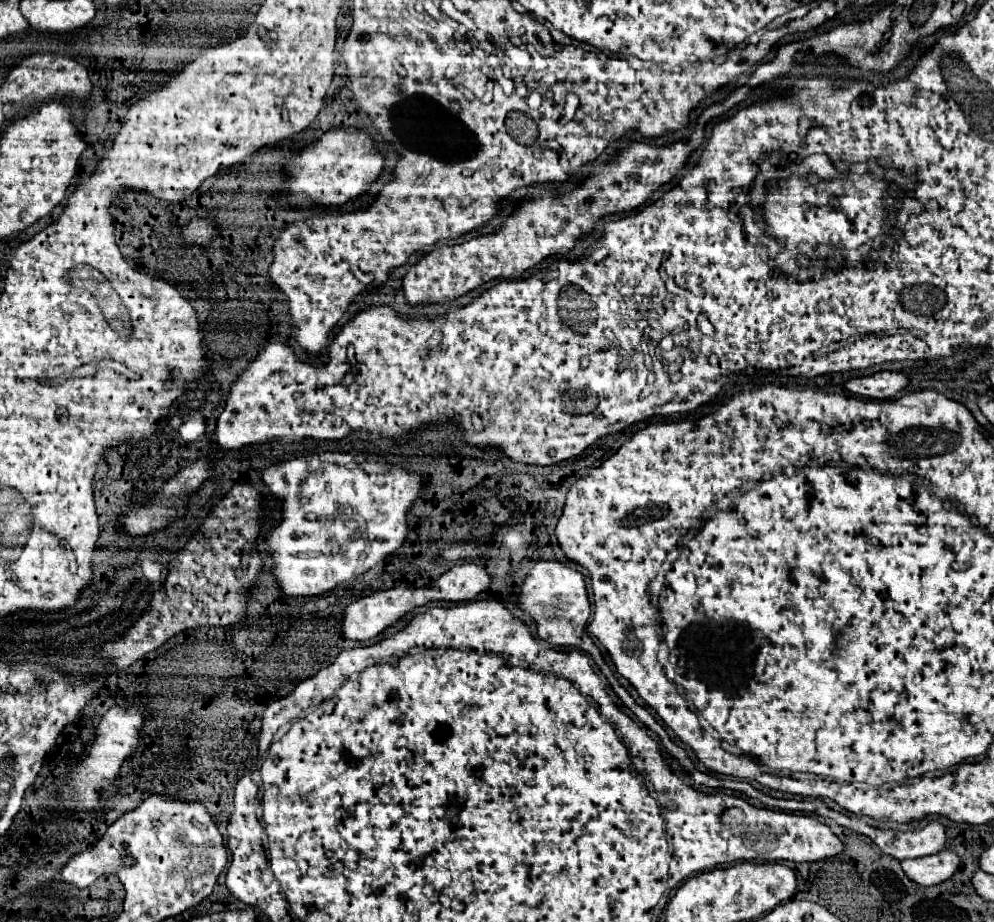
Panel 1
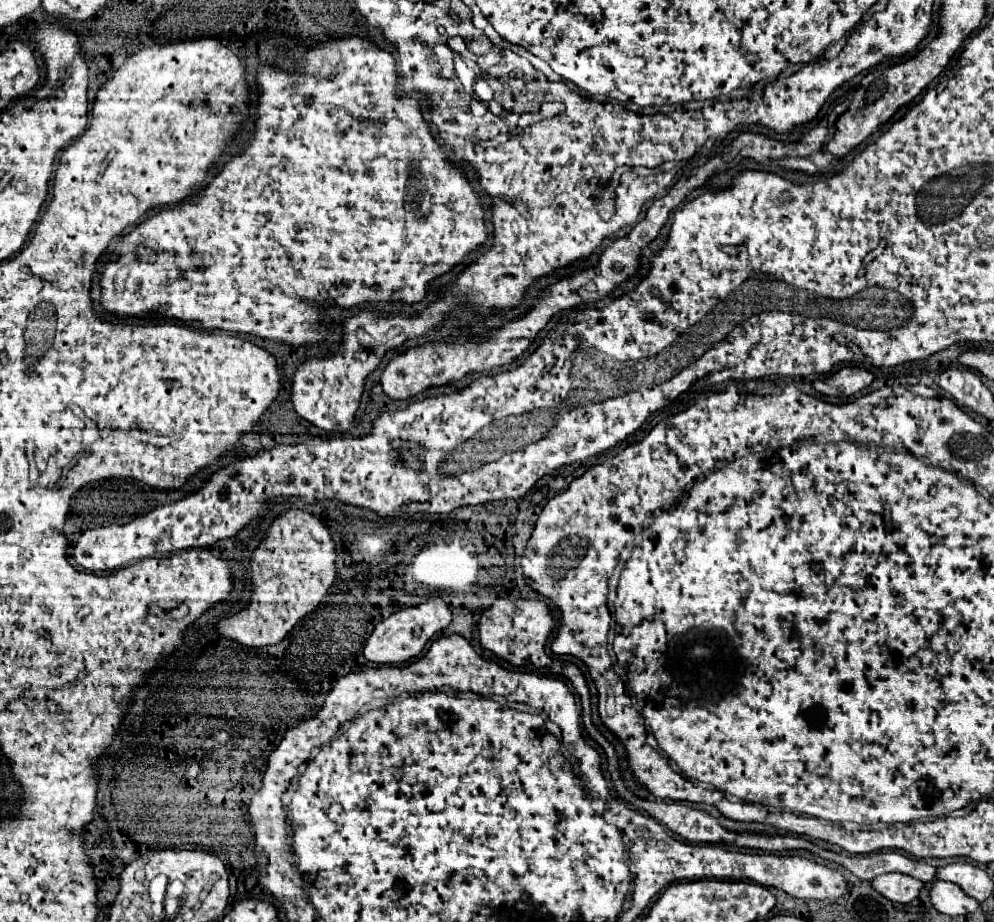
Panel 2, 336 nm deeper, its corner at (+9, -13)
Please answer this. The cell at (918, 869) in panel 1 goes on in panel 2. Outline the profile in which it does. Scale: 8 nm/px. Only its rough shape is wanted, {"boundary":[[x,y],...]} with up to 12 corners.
{"boundary":[[881,874],[873,888],[891,902],[909,904],[925,886],[907,874]]}

